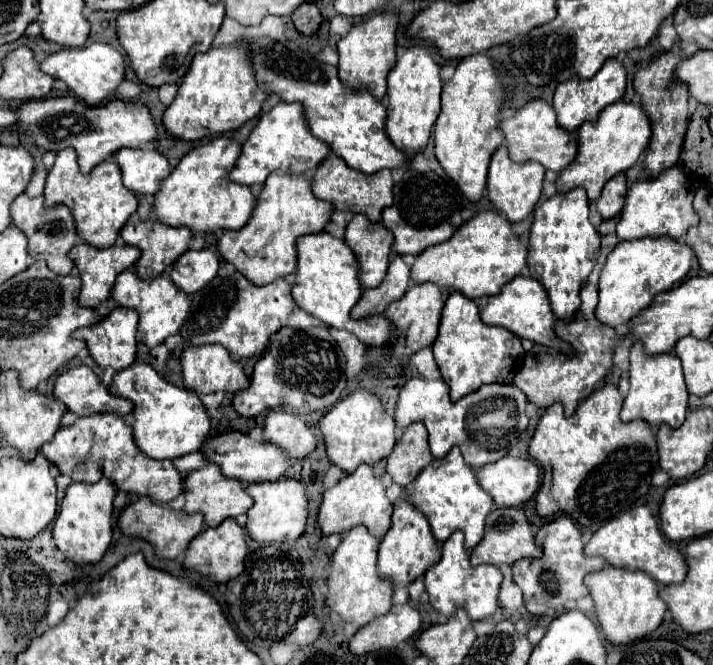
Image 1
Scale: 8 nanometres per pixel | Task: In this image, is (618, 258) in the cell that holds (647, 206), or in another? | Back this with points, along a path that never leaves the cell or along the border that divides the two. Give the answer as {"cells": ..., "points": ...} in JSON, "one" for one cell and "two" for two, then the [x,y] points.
{"cells":"two","points":[[621,241],[647,237],[661,238],[662,236],[669,236],[670,238],[675,238],[676,240],[684,240]]}

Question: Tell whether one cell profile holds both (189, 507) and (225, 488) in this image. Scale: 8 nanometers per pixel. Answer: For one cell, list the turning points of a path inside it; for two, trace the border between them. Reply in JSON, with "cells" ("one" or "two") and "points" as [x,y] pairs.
{"cells":"one","points":[[206,491]]}

